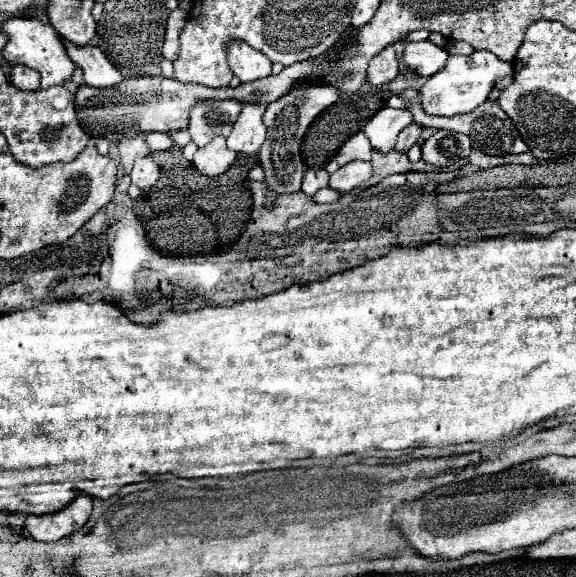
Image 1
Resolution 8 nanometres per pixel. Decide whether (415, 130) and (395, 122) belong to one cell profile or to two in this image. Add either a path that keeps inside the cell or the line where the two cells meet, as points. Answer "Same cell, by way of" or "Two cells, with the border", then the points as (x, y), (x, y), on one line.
Two cells, with the border (395, 150), (397, 138), (400, 134), (400, 131), (402, 131), (404, 127), (408, 127), (408, 125), (411, 125), (413, 122)

